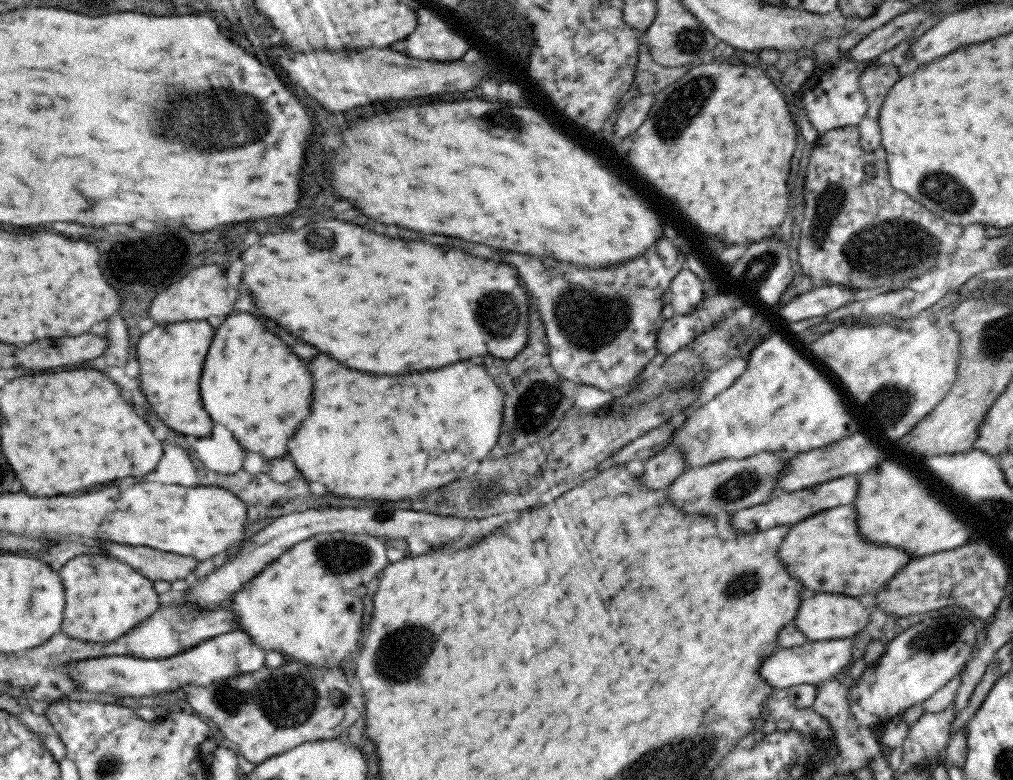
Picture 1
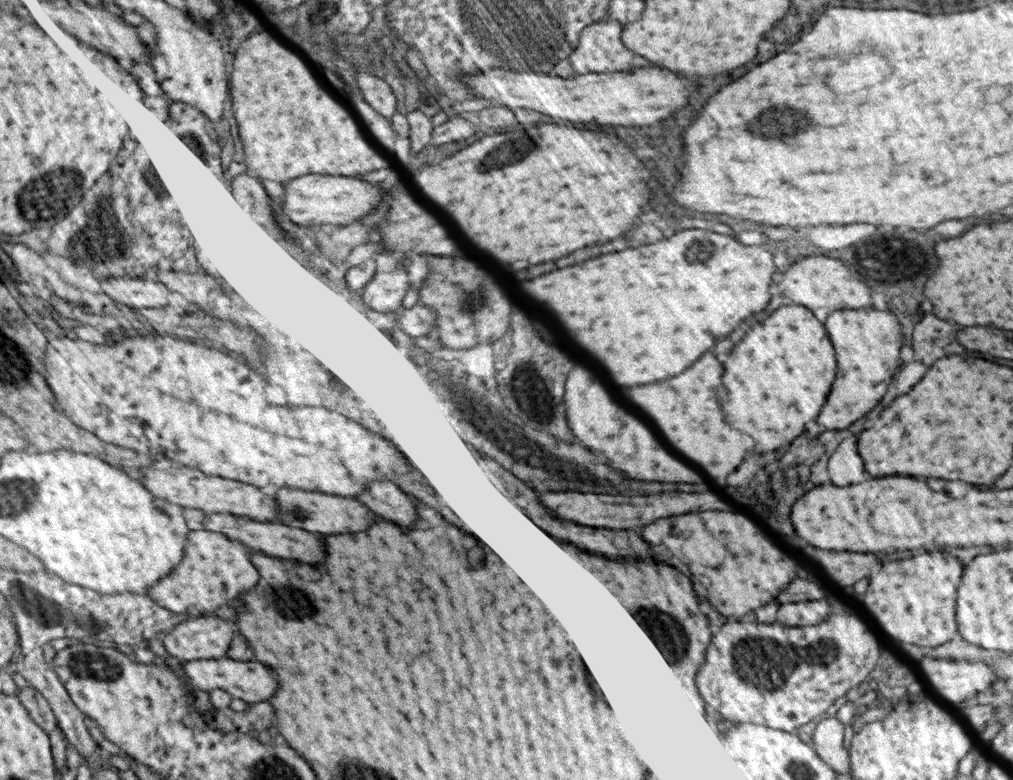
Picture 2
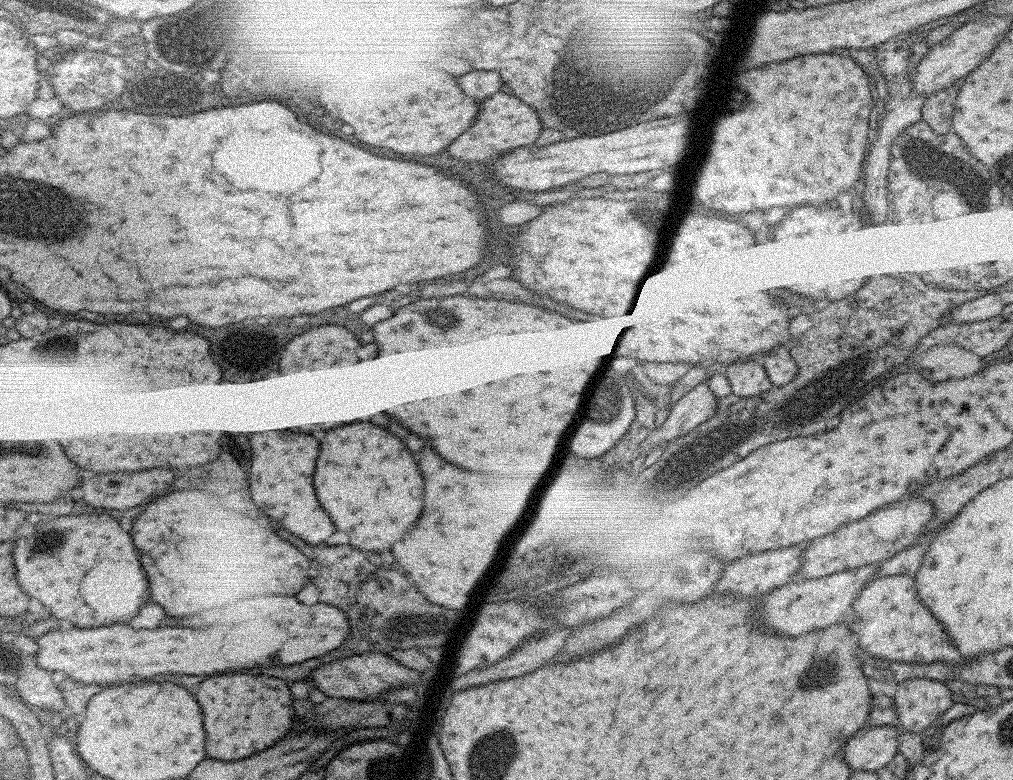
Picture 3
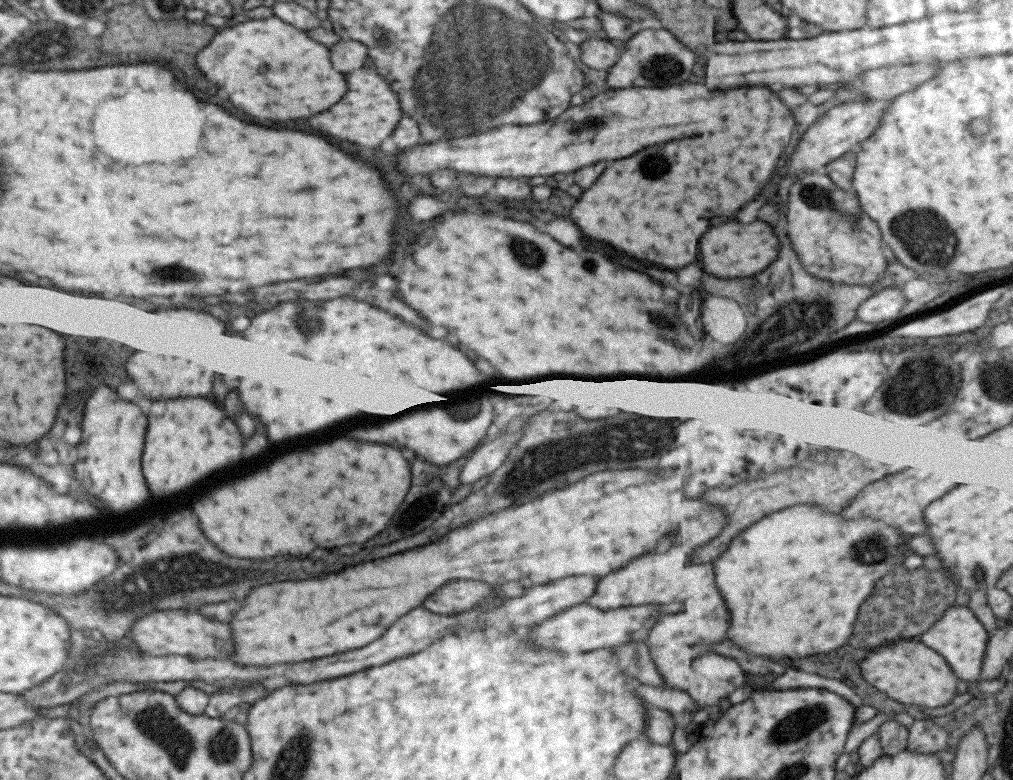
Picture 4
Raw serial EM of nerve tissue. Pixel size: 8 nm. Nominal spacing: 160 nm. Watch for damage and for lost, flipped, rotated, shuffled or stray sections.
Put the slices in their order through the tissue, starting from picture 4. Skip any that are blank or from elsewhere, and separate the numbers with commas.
4, 3, 2, 1

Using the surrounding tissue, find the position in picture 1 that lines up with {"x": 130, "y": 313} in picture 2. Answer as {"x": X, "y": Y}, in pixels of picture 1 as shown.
{"x": 852, "y": 308}

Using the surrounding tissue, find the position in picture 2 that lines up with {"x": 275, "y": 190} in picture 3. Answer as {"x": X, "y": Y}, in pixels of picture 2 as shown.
{"x": 850, "y": 100}

